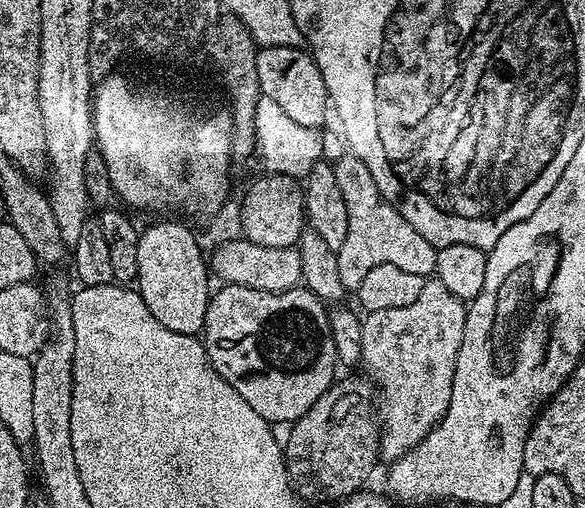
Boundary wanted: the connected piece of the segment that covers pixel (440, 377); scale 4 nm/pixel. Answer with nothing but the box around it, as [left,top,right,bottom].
[361,277,467,461]

